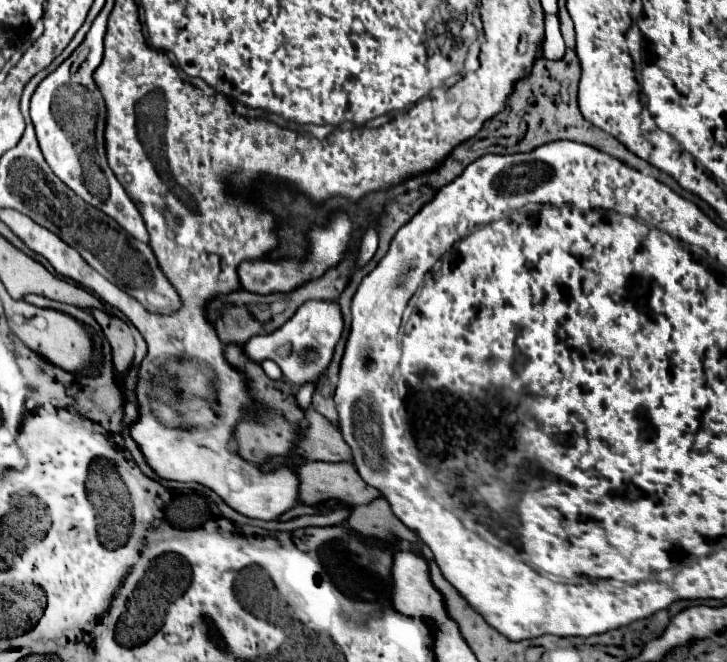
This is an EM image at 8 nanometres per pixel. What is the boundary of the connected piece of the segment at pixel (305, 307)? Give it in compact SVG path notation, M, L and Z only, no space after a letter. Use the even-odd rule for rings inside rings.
M308 300L296 310L296 314L280 330L276 330L274 334L254 336L242 348L246 356L254 362L274 360L280 366L282 378L288 384L302 386L306 382L316 382L324 374L324 370L332 360L336 342L340 340L342 328L344 328L344 320L338 302Z

